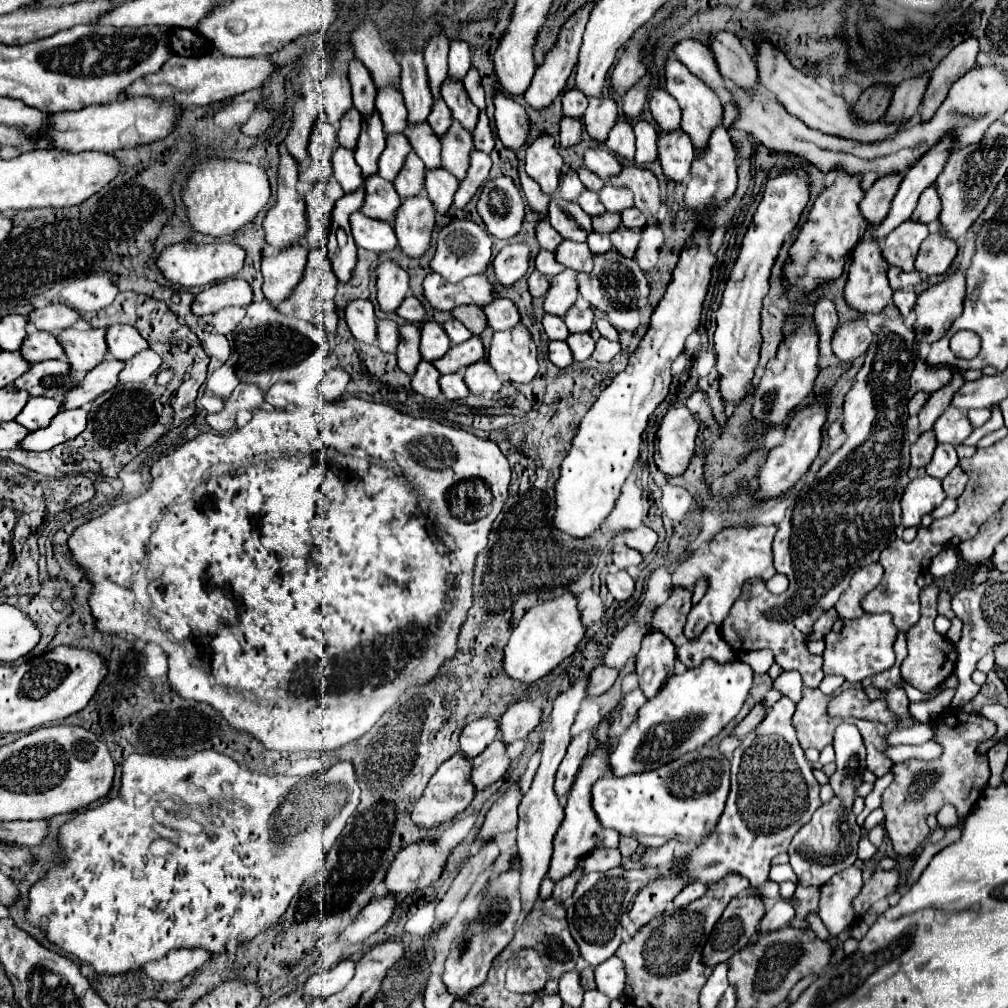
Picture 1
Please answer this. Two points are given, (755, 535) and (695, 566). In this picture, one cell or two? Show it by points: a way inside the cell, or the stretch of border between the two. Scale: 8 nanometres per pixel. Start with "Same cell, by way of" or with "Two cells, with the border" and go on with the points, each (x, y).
Same cell, by way of (711, 559)

